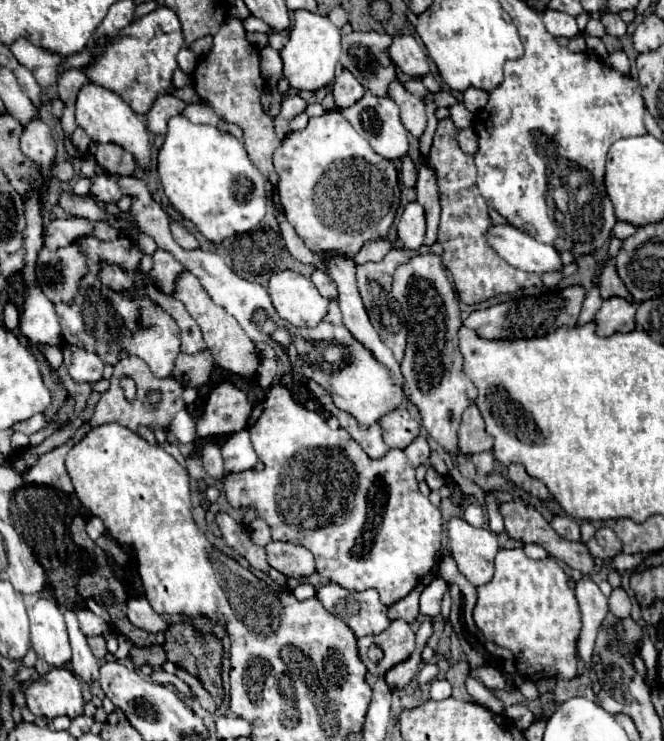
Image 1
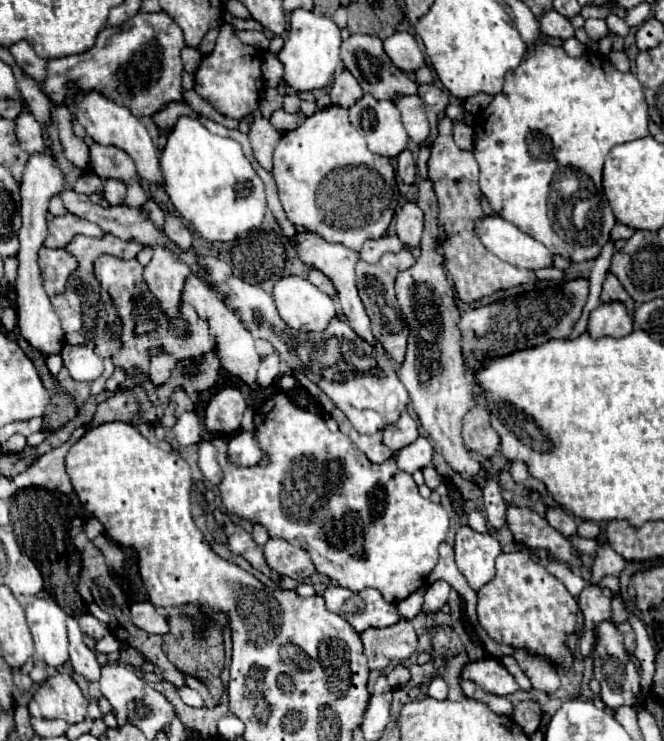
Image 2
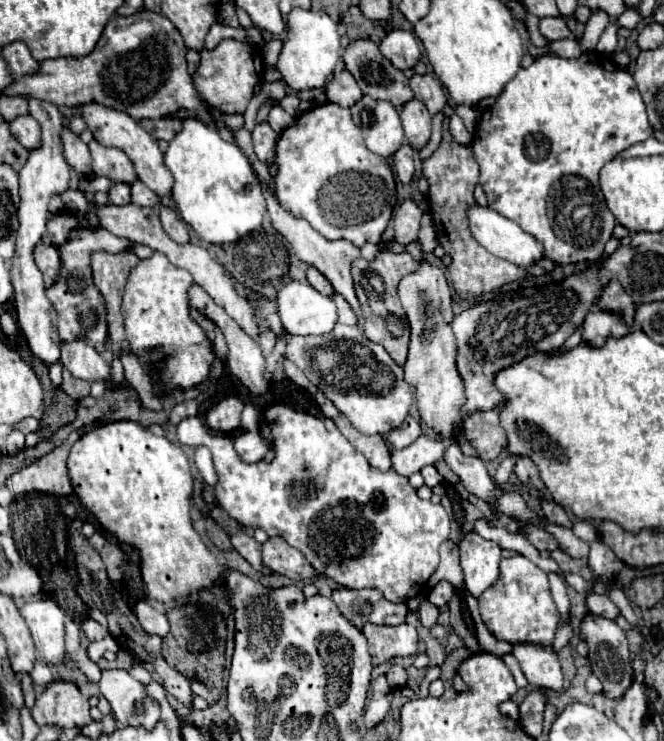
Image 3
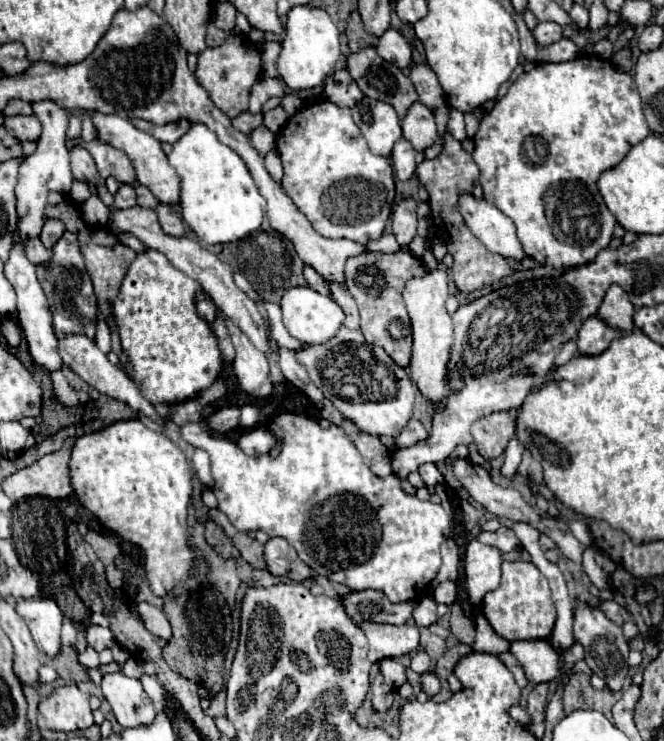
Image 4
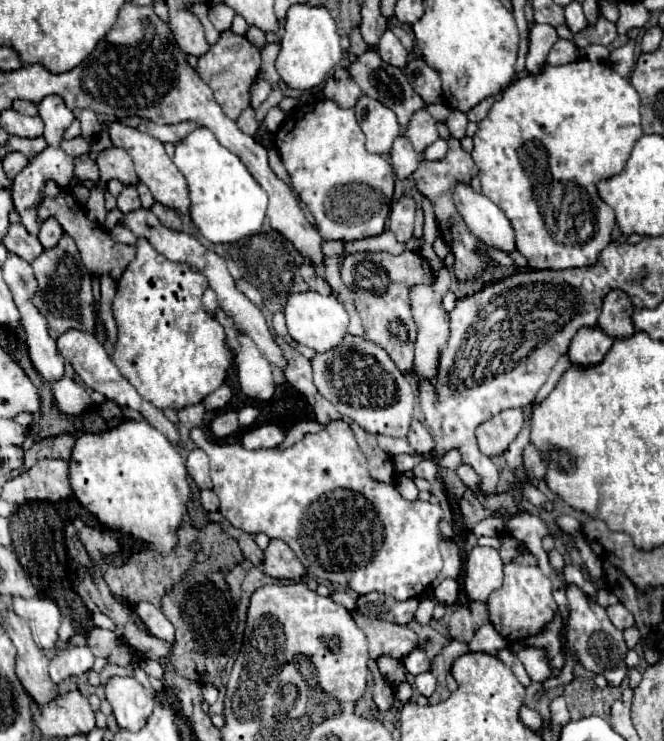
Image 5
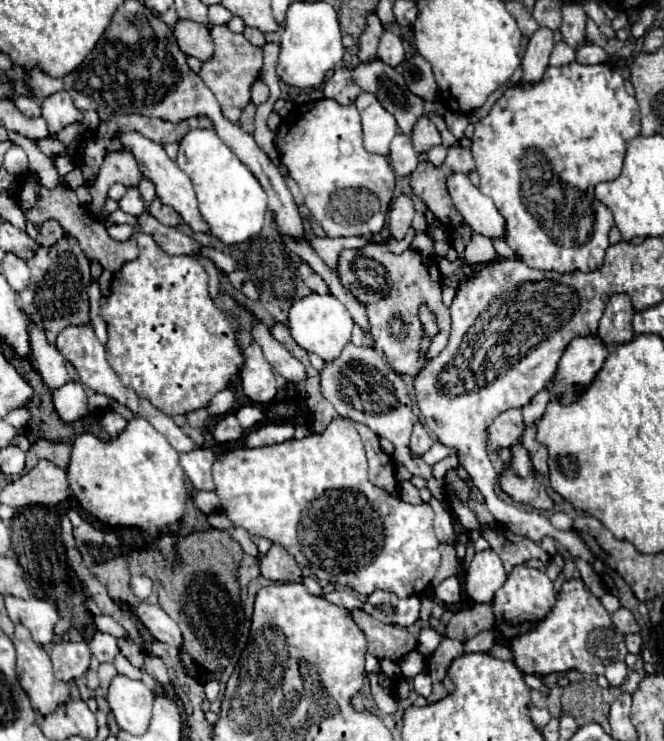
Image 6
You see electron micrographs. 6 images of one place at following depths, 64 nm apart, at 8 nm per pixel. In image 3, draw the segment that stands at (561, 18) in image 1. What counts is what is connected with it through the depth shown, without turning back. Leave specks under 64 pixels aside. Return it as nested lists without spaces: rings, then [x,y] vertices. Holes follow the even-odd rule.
[[[542,18],[540,20],[540,34],[550,42],[554,38],[568,38],[570,30],[564,20],[560,18]]]

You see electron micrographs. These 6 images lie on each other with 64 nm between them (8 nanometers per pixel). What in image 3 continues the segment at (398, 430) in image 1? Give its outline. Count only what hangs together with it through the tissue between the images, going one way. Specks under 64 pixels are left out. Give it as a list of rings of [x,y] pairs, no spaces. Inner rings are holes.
[[[408,416],[406,422],[404,422],[400,428],[392,430],[392,432],[386,436],[386,446],[388,446],[390,450],[402,450],[402,448],[410,446],[412,442],[416,442],[420,436],[422,436],[422,426],[420,426],[420,422],[414,420],[412,416]]]

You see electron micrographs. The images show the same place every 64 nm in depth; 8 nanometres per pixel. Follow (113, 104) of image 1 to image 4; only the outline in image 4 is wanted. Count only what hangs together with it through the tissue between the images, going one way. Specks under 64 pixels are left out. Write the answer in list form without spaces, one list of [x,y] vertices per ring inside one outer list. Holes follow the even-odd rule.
[[[92,112],[92,122],[98,130],[98,138],[104,142],[104,144],[110,144],[114,148],[122,148],[128,158],[132,160],[134,164],[134,170],[136,170],[136,178],[140,184],[148,186],[150,192],[164,204],[180,204],[180,176],[176,174],[176,170],[168,164],[168,158],[162,150],[162,144],[150,136],[148,132],[142,132],[138,128],[134,128],[130,124],[130,120],[126,118],[120,118],[116,114],[98,114],[98,112]]]

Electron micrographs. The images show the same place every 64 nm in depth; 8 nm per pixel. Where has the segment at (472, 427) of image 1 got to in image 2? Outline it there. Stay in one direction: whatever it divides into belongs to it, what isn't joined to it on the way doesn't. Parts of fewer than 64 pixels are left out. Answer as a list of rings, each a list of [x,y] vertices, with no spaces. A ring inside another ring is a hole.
[[[476,404],[464,416],[464,444],[468,450],[482,454],[484,458],[492,458],[500,448],[500,434],[490,424],[490,412],[486,406]]]

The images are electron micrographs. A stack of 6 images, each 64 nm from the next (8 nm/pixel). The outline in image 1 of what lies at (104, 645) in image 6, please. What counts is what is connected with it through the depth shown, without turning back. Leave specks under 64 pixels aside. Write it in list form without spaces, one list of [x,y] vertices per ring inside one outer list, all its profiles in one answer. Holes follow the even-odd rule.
[[[80,610],[78,612],[78,622],[80,622],[80,630],[86,636],[102,636],[110,630],[110,626],[90,610]]]

